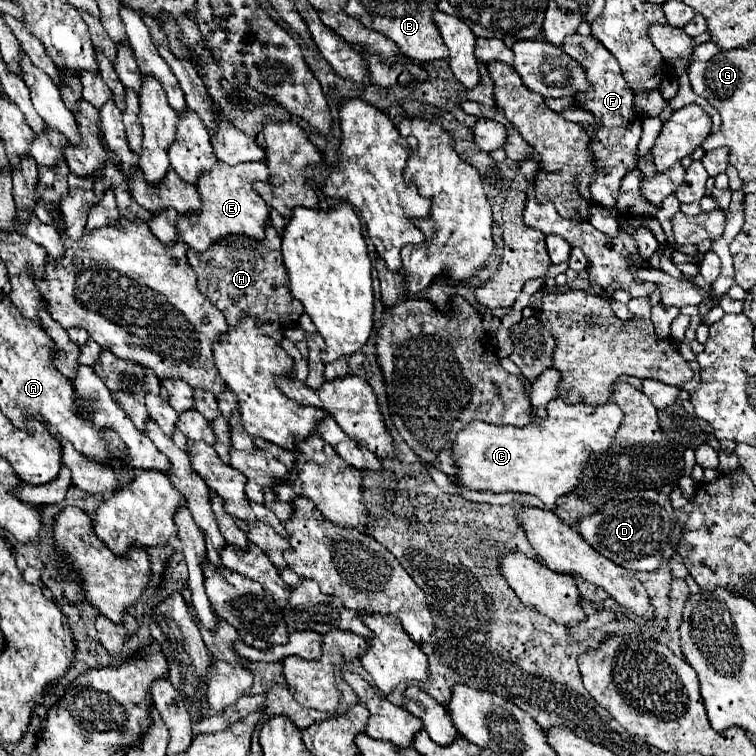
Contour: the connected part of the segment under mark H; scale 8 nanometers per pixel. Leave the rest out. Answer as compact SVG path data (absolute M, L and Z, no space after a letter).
M267 224L263 240L251 240L247 236L225 236L217 240L207 252L187 252L189 266L197 274L201 294L215 304L227 322L235 326L245 314L257 324L277 322L283 328L295 326L303 314L301 302L295 302L287 290L287 274L281 258L281 236Z

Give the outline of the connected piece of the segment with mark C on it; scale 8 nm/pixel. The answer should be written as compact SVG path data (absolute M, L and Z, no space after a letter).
M555 398L547 404L547 418L539 424L531 422L523 428L495 426L483 420L471 420L467 428L457 434L453 444L453 462L457 468L455 482L463 490L477 492L519 492L537 496L545 508L571 492L581 478L589 454L605 452L615 442L615 432L621 426L623 412L617 404L601 406L565 404Z

